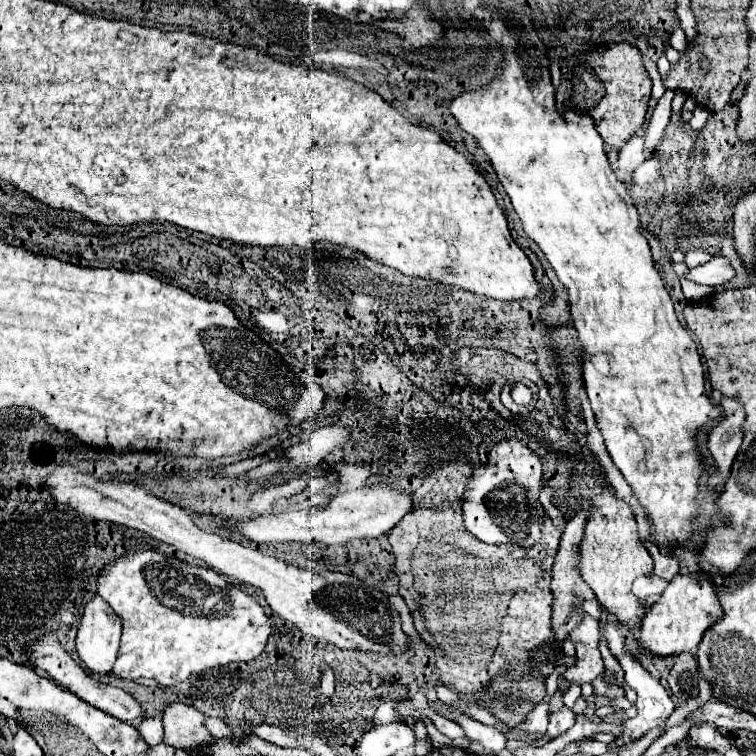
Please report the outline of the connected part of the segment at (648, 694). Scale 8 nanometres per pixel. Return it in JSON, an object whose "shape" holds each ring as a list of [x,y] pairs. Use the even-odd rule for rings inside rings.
{"shape":[[[606,622],[606,624],[604,624],[604,638],[606,638],[608,650],[610,650],[612,656],[620,662],[620,666],[622,666],[622,670],[624,670],[624,674],[626,674],[626,676],[624,676],[624,678],[626,678],[626,684],[638,692],[638,700],[636,700],[638,714],[636,714],[634,718],[630,718],[630,720],[624,724],[624,736],[622,736],[622,738],[616,738],[616,740],[610,744],[610,748],[608,748],[608,750],[620,750],[624,744],[630,744],[630,742],[638,740],[638,738],[640,738],[642,734],[646,734],[650,728],[660,726],[662,722],[666,722],[668,716],[674,712],[674,704],[672,704],[672,698],[668,698],[666,688],[664,688],[656,678],[652,678],[652,674],[642,666],[640,658],[634,656],[634,654],[628,650],[626,642],[624,642],[622,636],[620,636],[620,628],[618,628],[614,622]]]}

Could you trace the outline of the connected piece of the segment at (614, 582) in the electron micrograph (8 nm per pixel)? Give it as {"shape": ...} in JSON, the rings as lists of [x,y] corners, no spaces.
{"shape":[[[578,464],[572,480],[574,490],[582,498],[592,498],[594,504],[594,512],[586,522],[584,540],[580,544],[580,574],[584,582],[594,590],[600,606],[604,606],[608,614],[612,614],[628,630],[640,630],[640,622],[646,614],[648,604],[642,602],[636,594],[632,594],[632,582],[638,576],[648,576],[652,572],[652,558],[638,536],[636,520],[632,516],[630,506],[618,500],[614,492],[608,492],[602,488],[602,484],[594,482],[594,474],[596,472],[590,464]]]}

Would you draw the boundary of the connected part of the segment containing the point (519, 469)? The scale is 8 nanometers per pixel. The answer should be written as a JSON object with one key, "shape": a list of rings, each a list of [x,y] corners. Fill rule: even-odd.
{"shape":[[[500,440],[488,450],[488,460],[478,468],[478,474],[470,474],[466,482],[466,492],[462,496],[462,518],[464,526],[470,534],[486,544],[512,542],[516,546],[534,546],[540,538],[540,522],[542,522],[542,504],[538,500],[538,492],[542,486],[542,464],[536,452],[524,446],[518,440]]]}

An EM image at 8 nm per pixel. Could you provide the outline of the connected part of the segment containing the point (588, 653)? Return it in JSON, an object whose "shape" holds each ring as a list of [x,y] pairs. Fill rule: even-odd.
{"shape":[[[576,598],[574,610],[582,616],[582,622],[568,634],[568,638],[574,642],[576,646],[576,666],[568,668],[564,672],[564,678],[572,684],[584,684],[584,682],[592,682],[602,670],[602,656],[598,650],[598,640],[600,640],[600,628],[598,628],[598,620],[594,620],[590,614],[586,614],[582,610],[582,598]]]}

